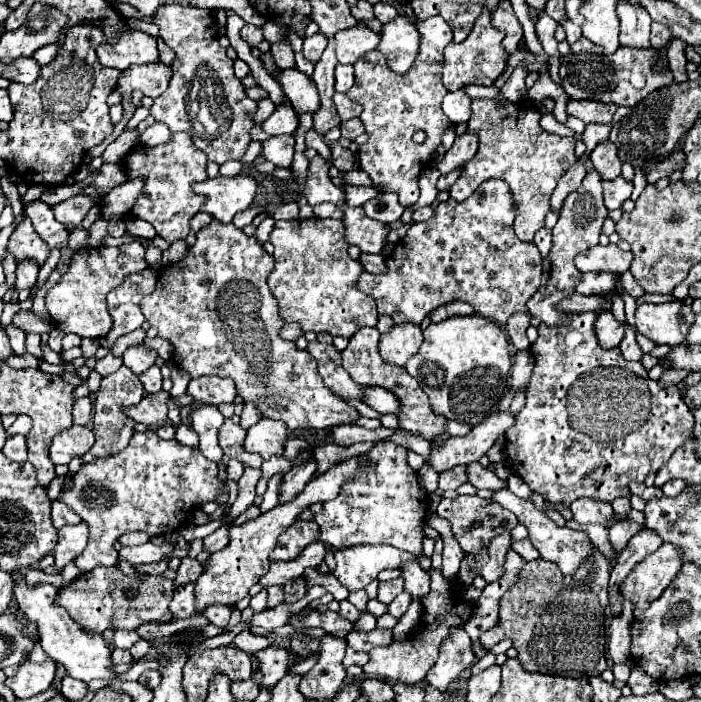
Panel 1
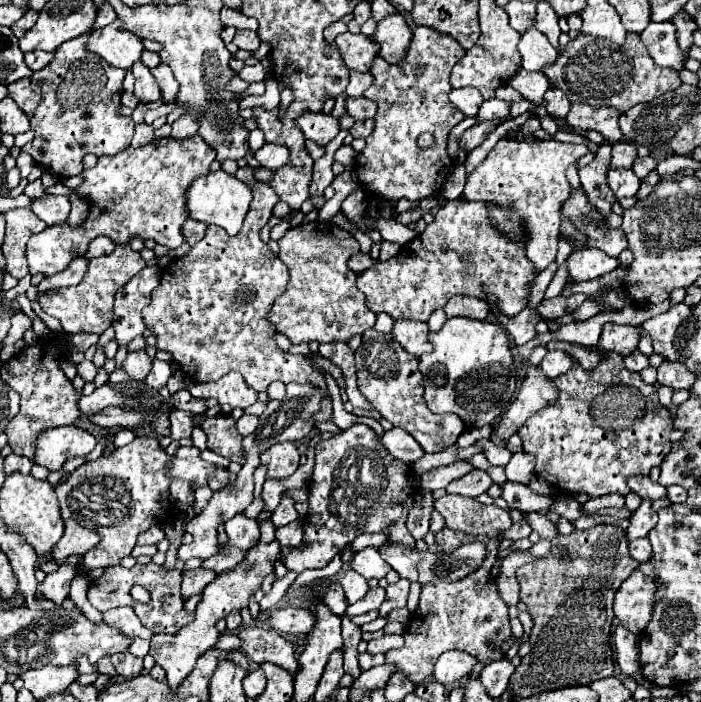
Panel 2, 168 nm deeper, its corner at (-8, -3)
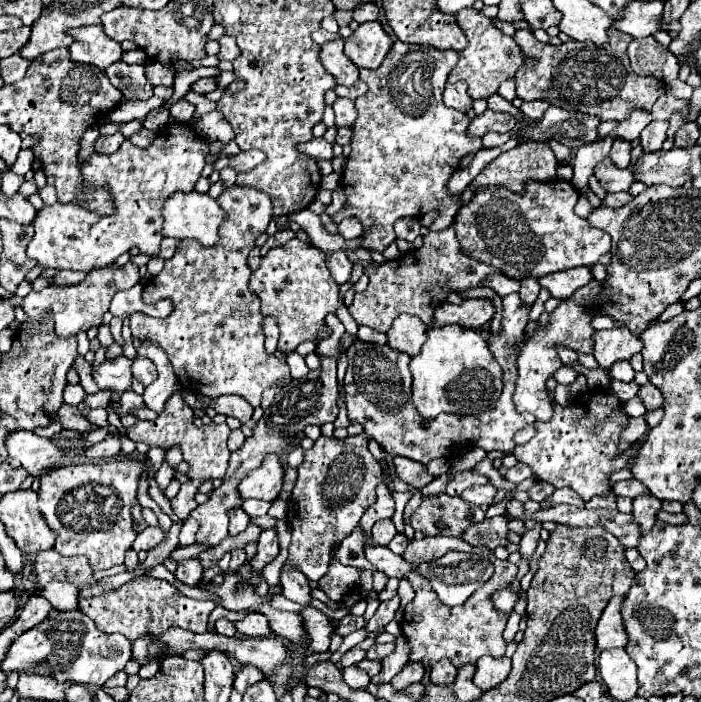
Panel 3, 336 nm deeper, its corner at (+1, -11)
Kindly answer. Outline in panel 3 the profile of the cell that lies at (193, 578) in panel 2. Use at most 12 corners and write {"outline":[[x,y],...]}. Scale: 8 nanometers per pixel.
{"outline":[[197,557],[177,563],[177,581],[195,585],[203,575]]}

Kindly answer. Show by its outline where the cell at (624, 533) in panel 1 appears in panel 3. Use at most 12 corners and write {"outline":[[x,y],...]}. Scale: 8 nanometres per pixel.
{"outline":[[653,495],[633,499],[633,515],[645,535],[661,511]]}

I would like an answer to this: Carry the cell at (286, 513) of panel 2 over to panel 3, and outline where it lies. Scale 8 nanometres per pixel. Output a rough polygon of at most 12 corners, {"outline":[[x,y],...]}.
{"outline":[[275,529],[261,531],[249,565],[261,571],[279,555]]}

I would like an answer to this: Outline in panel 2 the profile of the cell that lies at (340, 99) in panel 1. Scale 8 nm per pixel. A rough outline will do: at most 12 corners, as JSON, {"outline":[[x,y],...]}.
{"outline":[[348,97],[348,113],[360,121],[376,113],[376,103],[366,97]]}

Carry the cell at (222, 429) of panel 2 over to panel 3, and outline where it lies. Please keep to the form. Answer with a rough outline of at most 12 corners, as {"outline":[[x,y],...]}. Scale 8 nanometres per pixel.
{"outline":[[183,391],[155,421],[127,429],[135,443],[181,447],[189,481],[171,501],[185,521],[195,491],[225,475],[227,423],[195,427]]}

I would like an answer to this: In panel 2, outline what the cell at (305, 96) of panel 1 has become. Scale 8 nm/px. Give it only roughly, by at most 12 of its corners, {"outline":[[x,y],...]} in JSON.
{"outline":[[304,111],[296,125],[306,139],[326,147],[340,131],[324,111]]}

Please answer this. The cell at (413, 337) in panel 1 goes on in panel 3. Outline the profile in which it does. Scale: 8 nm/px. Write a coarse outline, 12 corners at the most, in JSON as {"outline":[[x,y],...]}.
{"outline":[[399,315],[387,331],[389,345],[417,355],[427,325],[413,315]]}

